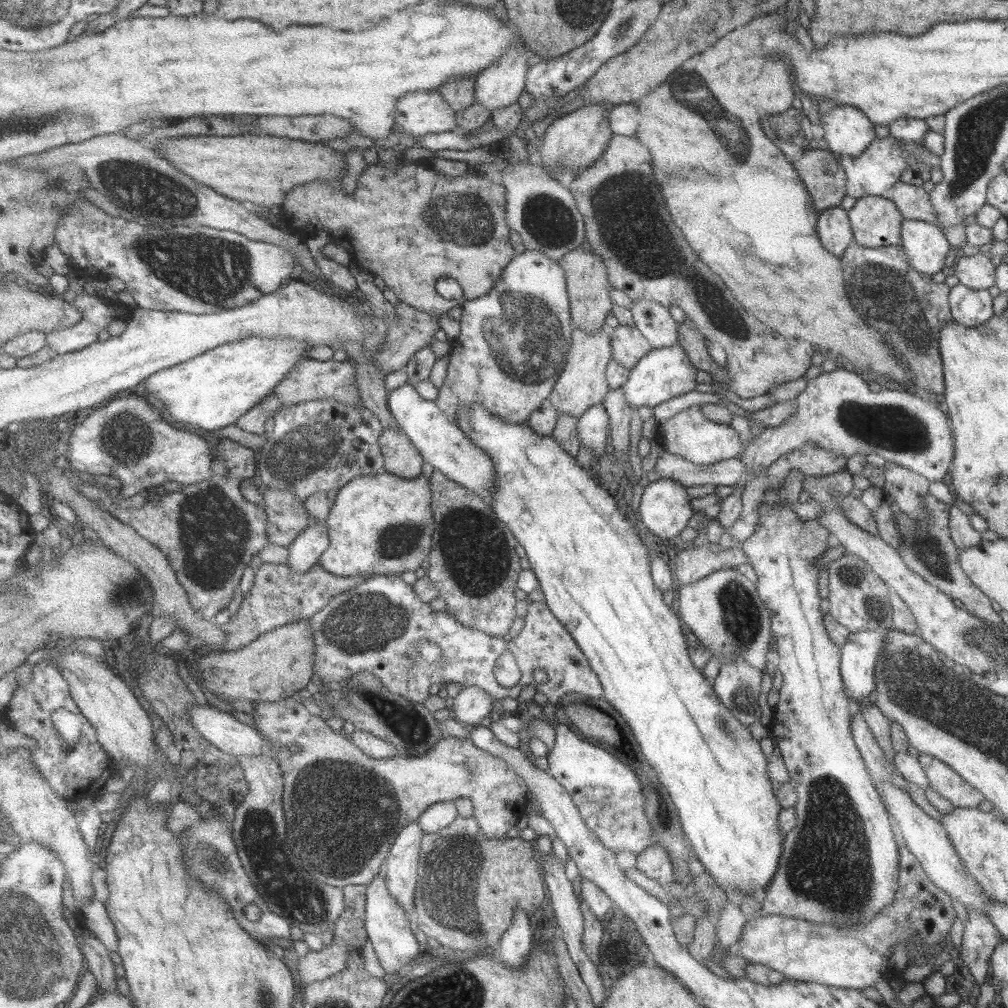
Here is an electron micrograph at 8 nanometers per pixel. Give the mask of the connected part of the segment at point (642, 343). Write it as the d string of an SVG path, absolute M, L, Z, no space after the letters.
M620 326L607 331L613 345L613 360L631 371L653 348L634 326Z

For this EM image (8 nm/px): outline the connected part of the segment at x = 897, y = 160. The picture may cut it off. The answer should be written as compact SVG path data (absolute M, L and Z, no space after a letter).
M889 135L884 138L873 138L862 152L854 157L849 157L848 154L840 154L837 157L846 176L845 194L855 199L865 195L882 196L899 180L901 172L909 167L900 144Z

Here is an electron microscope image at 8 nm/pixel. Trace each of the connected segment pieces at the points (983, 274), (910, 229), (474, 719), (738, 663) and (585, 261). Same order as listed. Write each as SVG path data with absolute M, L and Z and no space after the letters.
M988 254L958 256L954 275L958 282L971 290L986 290L995 285L995 273Z
M915 219L901 221L900 245L909 266L929 276L944 267L945 254L953 248L939 227Z
M478 686L465 687L454 698L453 718L466 729L490 722L495 715L494 698Z
M739 658L721 661L719 666L711 685L721 704L741 723L749 726L757 722L760 714L757 696L764 671Z
M581 247L572 250L571 253L565 255L560 263L566 270L568 278L568 291L570 295L572 318L574 325L579 330L587 332L587 334L597 334L595 330L601 328L603 318L609 314L611 310L611 300L609 300L609 275L606 271L606 263L603 262L599 255L596 255L591 248L585 250Z

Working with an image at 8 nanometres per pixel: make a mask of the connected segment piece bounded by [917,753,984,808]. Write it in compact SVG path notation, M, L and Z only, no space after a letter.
M920 753L917 760L929 782L929 787L945 798L949 804L953 804L954 808L976 808L983 802L984 796L973 786L968 785L944 762Z

